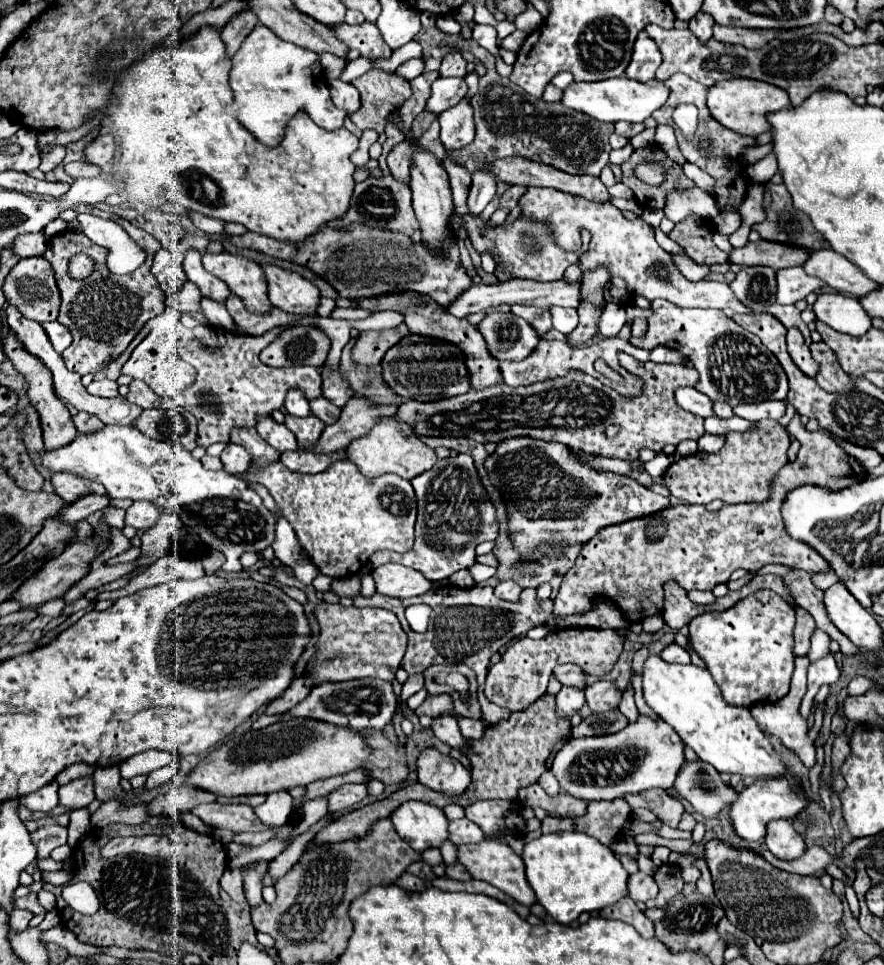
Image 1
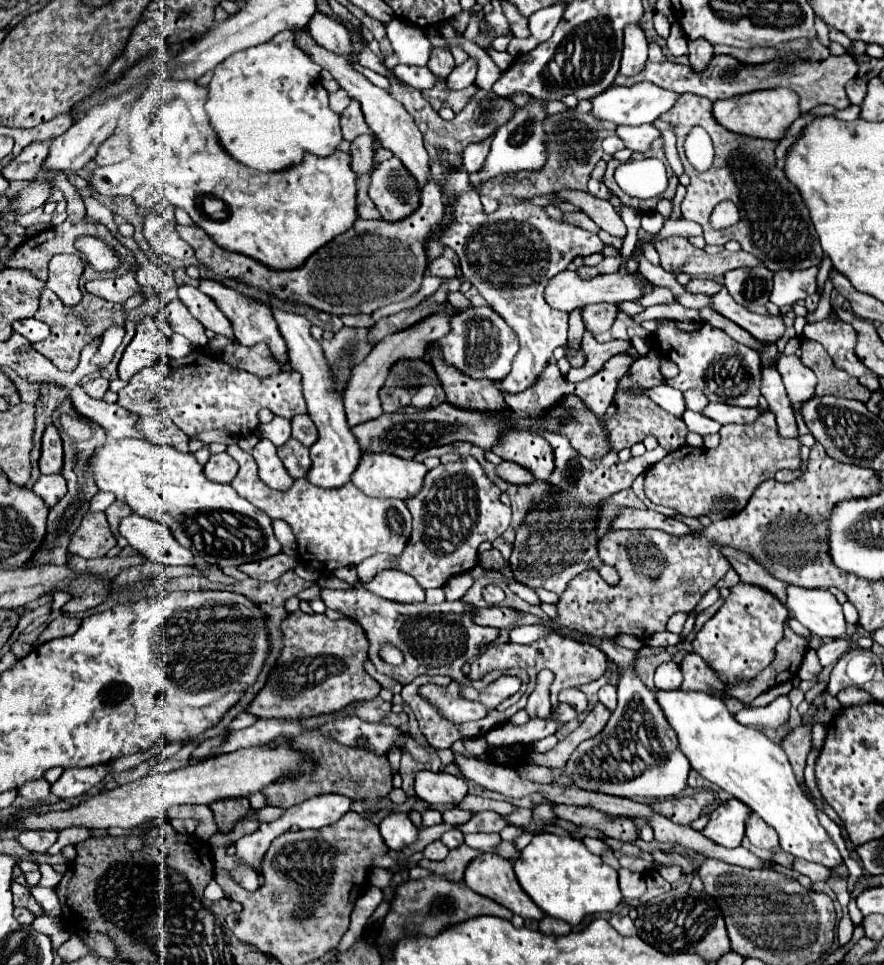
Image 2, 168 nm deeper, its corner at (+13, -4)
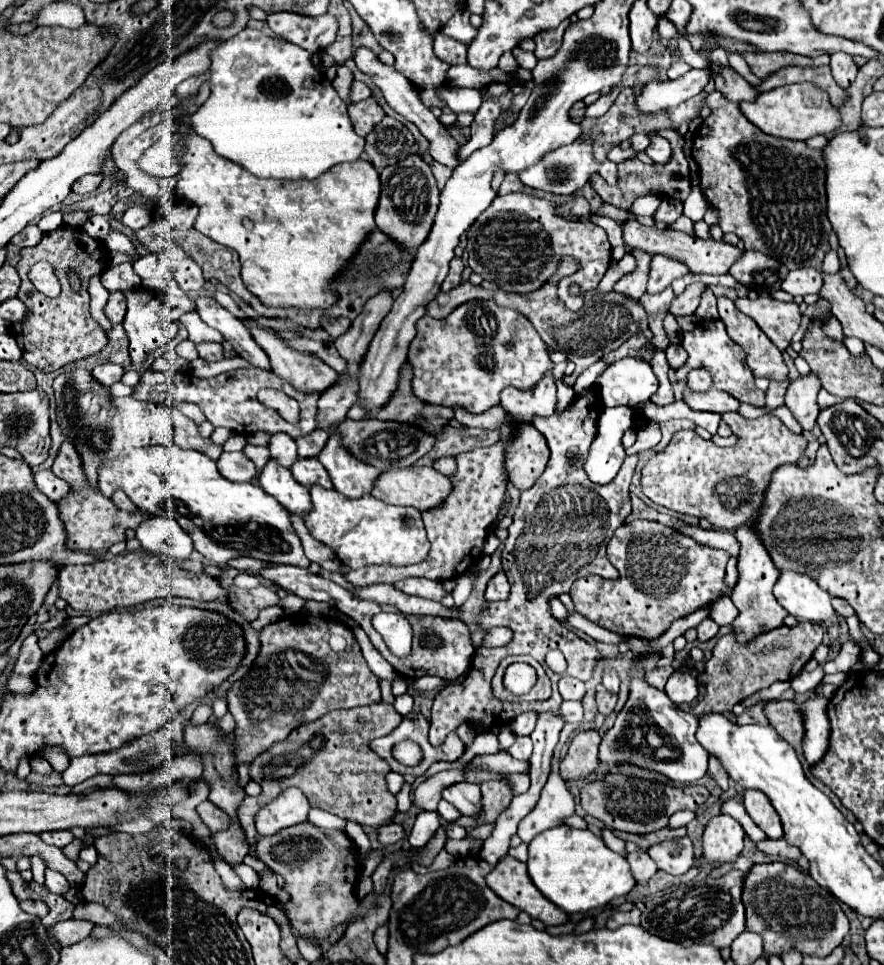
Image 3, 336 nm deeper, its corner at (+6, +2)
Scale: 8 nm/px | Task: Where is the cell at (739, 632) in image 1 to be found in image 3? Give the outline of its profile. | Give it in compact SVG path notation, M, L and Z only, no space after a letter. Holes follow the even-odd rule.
M754 511L754 517L750 517L750 521L742 523L742 527L738 527L736 533L734 533L738 537L738 543L740 543L738 581L736 581L736 587L732 591L732 601L734 601L734 605L740 611L738 619L734 621L734 633L738 637L738 641L748 641L750 637L754 639L762 631L770 631L770 629L782 627L782 621L788 615L788 611L776 601L776 597L772 593L780 571L774 567L772 557L768 555L758 531L756 531L758 515L760 515L760 511Z

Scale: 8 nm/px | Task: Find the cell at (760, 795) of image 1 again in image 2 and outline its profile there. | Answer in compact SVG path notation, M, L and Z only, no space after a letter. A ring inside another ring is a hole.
M733 797L713 809L703 835L729 849L739 847L743 841L747 817L751 817L751 809Z

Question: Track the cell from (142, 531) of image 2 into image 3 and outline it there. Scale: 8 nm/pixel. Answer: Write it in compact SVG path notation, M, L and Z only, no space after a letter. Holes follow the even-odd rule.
M148 517L136 529L136 539L148 553L168 555L176 561L184 561L194 551L190 535L168 517Z

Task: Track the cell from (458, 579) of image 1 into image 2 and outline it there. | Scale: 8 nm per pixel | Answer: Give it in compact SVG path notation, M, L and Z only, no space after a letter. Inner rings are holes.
M463 573L463 575L455 575L451 577L447 583L445 583L445 597L449 601L457 601L465 595L465 591L473 585L473 579L469 577L469 573Z

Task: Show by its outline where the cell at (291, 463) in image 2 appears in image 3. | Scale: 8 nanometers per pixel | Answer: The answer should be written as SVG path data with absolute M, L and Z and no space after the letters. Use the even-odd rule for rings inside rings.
M298 459L292 465L292 475L306 489L310 489L312 485L320 485L324 489L332 489L330 475L326 473L326 469L322 467L322 463L318 459Z

